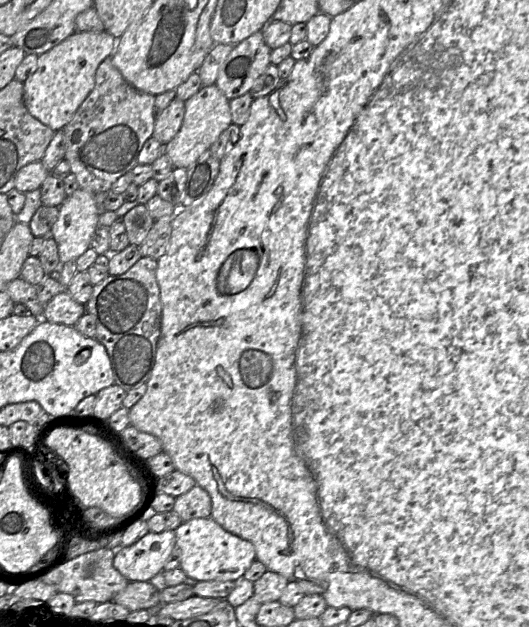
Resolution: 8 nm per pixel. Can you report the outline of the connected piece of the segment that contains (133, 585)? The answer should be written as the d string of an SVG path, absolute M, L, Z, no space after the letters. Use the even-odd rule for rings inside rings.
M129 581L128 585L114 595L112 601L129 611L155 610L159 604L159 590L149 581Z

